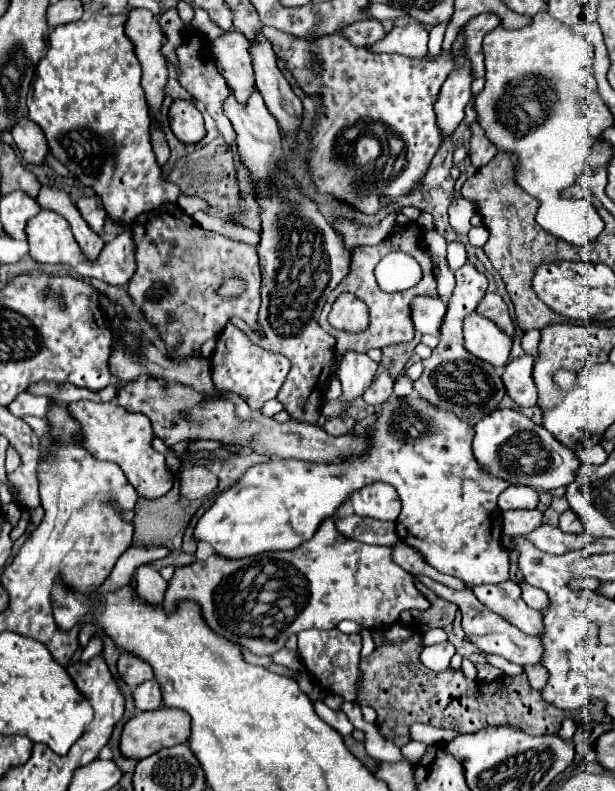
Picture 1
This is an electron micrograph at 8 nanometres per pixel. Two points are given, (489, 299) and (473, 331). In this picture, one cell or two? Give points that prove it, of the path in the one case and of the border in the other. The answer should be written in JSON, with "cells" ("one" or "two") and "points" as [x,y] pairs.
{"cells":"two","points":[[476,311],[478,314],[481,314],[482,316],[485,316],[486,318],[490,318],[490,320],[493,320],[507,335],[511,336]]}

